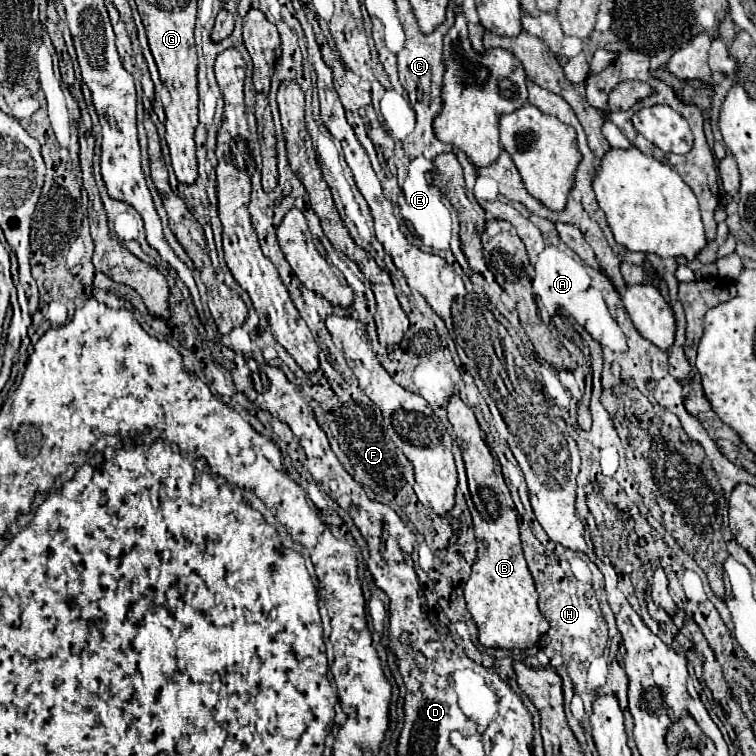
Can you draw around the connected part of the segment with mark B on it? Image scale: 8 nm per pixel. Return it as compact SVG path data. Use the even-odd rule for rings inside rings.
M451 396L447 414L465 460L469 492L481 516L479 520L473 522L479 554L477 562L473 564L473 572L465 584L467 610L477 622L479 642L487 648L507 648L507 650L511 648L523 650L535 646L537 640L549 630L549 622L537 608L537 590L521 550L517 510L511 500L509 488L505 486L501 464L497 458L493 458L485 442L485 432L479 428L473 410L459 396Z

